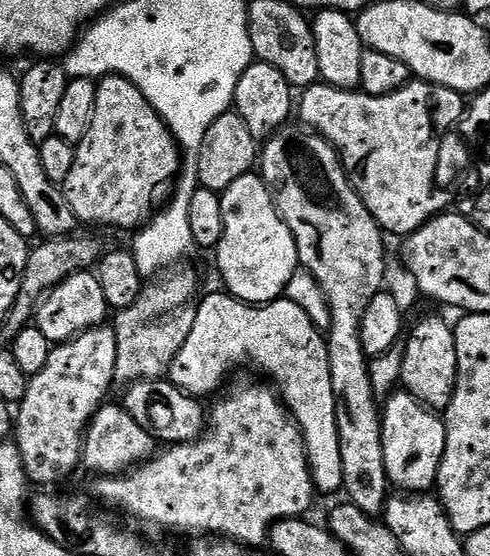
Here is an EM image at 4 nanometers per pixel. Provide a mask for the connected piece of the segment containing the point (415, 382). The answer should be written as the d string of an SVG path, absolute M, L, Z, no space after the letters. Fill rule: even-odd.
M425 318L413 331L408 331L403 342L400 385L404 393L415 396L429 410L444 412L455 396L459 352L455 352L454 327L441 318Z

